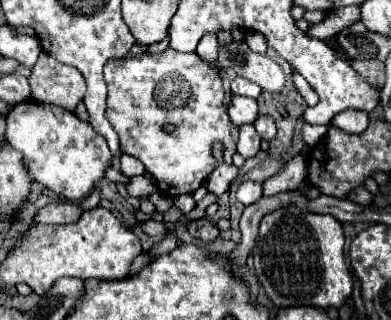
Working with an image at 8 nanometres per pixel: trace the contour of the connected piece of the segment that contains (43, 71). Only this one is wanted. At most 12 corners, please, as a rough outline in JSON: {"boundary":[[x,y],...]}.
{"boundary":[[41,53],[29,85],[35,101],[75,111],[85,79]]}

